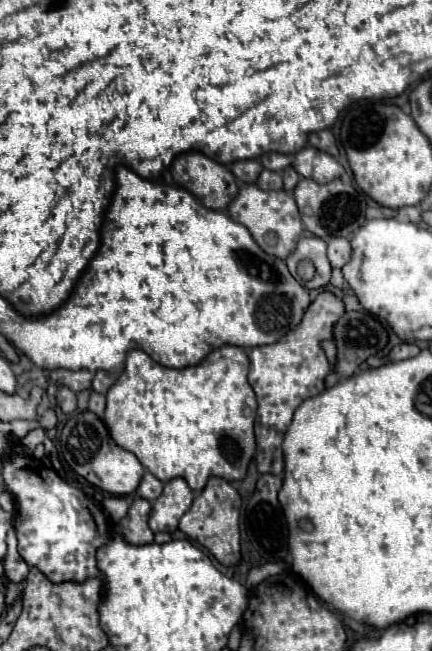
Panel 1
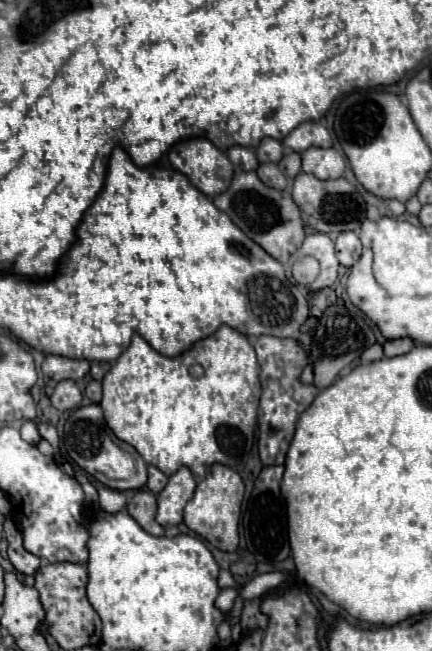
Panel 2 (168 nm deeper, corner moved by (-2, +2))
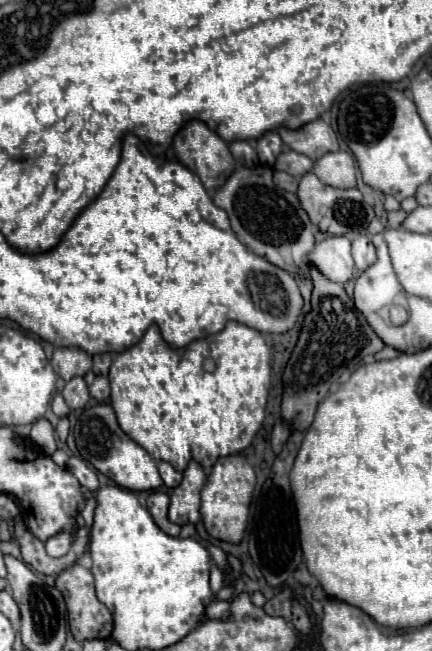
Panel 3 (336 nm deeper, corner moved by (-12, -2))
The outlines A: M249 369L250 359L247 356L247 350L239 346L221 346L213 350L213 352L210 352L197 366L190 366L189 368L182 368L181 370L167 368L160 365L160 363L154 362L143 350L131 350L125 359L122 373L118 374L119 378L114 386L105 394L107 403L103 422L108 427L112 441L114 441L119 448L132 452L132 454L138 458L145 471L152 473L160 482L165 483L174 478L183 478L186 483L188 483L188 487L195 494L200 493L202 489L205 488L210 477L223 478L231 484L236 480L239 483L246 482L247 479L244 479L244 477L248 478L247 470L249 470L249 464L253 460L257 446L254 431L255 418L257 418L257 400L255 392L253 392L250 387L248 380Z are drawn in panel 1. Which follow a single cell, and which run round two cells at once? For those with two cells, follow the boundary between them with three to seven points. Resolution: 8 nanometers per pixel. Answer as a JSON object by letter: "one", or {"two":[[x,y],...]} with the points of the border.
{"A":"one"}

